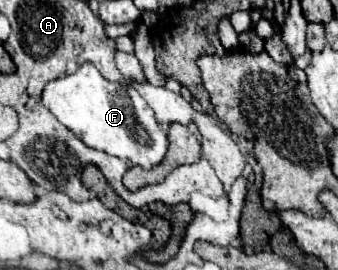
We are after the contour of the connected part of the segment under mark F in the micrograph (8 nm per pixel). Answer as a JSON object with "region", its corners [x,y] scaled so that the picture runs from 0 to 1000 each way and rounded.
{"region":[[[266,230],[243,237],[219,274],[142,304],[124,341],[124,385],[254,541],[361,593],[385,593],[426,630],[473,607],[497,556],[491,489],[473,474],[456,415],[396,333],[396,319],[314,304],[314,289],[302,289]]]}

